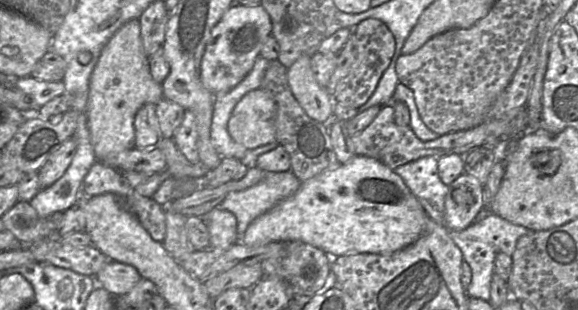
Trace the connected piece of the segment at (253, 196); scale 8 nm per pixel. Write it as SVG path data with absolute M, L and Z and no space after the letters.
M290 170L265 172L264 178L258 184L242 191L231 191L218 207L235 215L240 240L257 217L293 195L300 184Z

